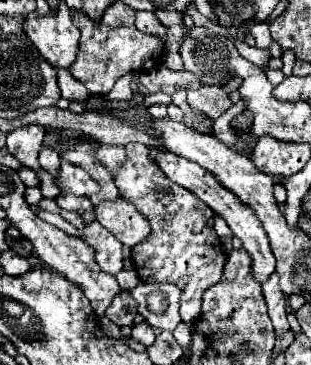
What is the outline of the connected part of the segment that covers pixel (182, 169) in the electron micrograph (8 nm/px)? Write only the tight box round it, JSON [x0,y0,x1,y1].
[149,147,275,285]

